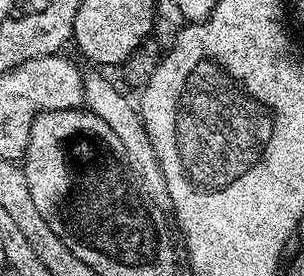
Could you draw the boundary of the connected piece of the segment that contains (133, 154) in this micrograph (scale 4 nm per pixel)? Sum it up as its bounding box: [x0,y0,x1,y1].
[84,70,168,206]

